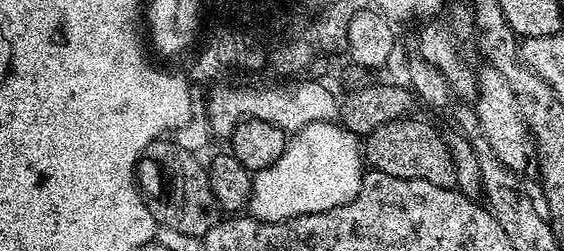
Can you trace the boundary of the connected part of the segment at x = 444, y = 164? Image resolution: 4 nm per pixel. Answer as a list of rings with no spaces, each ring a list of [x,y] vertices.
[[[406,118],[387,122],[364,141],[363,156],[370,169],[391,174],[395,178],[431,182],[431,186],[454,187],[456,182],[455,162],[449,148],[445,145],[444,135],[436,132],[421,120]]]

